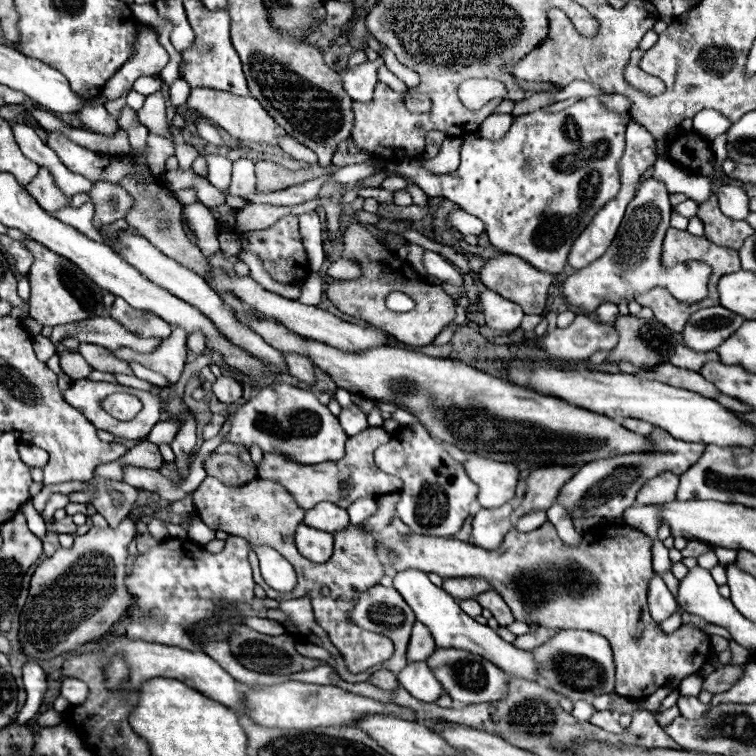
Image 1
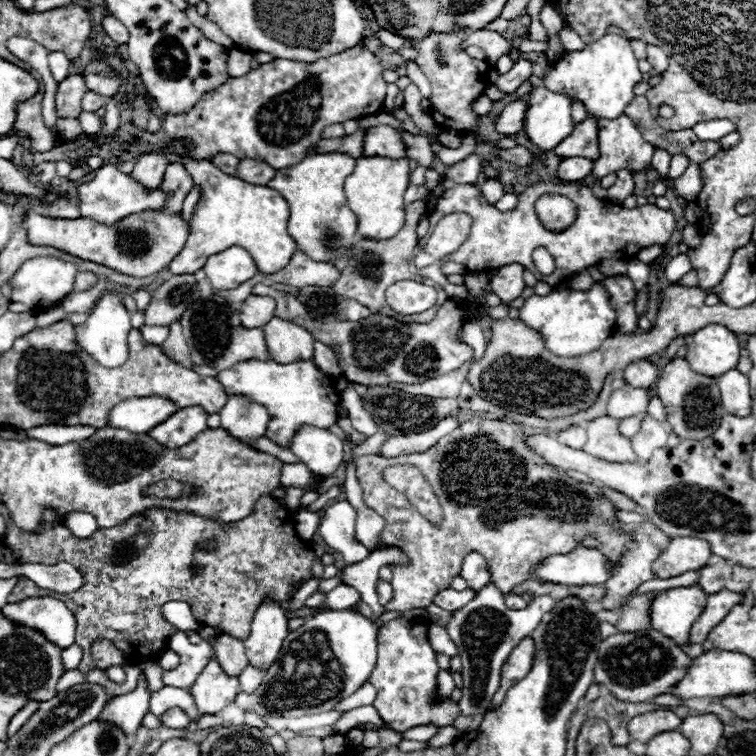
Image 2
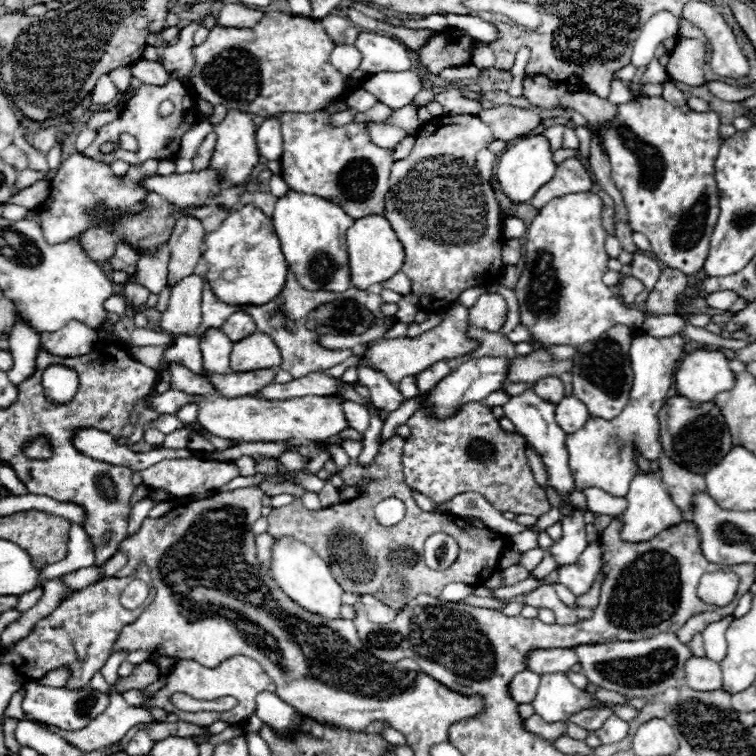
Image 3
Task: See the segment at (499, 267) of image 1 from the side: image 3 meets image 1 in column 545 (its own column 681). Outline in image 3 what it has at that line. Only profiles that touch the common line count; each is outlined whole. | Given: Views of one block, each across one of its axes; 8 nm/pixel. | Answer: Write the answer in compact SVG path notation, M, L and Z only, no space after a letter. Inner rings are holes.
M664 268L660 278L646 300L646 314L648 316L666 316L678 314L684 306L688 288L688 278L684 272L676 268Z

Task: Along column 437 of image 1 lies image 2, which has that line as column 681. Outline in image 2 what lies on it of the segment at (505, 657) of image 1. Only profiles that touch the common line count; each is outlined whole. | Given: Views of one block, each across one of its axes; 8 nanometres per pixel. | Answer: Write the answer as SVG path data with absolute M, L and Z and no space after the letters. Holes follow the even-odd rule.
M676 586L662 590L650 602L650 626L664 636L670 636L688 652L688 656L700 656L702 644L688 644L688 632L700 612L706 608L708 594L698 586Z

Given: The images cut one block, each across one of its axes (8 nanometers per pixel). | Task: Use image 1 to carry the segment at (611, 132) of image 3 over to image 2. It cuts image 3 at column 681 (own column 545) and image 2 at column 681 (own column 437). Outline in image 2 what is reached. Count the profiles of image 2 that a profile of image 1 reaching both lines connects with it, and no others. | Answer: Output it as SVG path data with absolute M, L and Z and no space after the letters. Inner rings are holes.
M690 162L690 166L686 168L686 172L684 172L680 178L676 178L676 180L672 182L672 186L674 186L676 194L682 196L684 200L688 200L688 202L696 200L700 188L702 188L702 180L700 180L700 164Z

